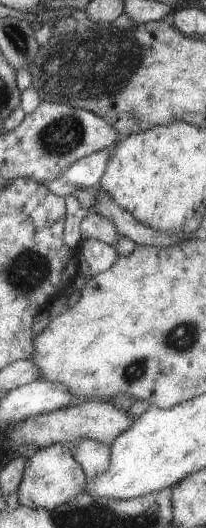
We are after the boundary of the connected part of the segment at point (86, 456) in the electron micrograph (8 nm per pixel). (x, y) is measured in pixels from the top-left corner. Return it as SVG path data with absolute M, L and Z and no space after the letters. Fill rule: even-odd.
M94 438L76 440L69 445L69 449L85 472L87 480L97 478L109 466L109 446Z

